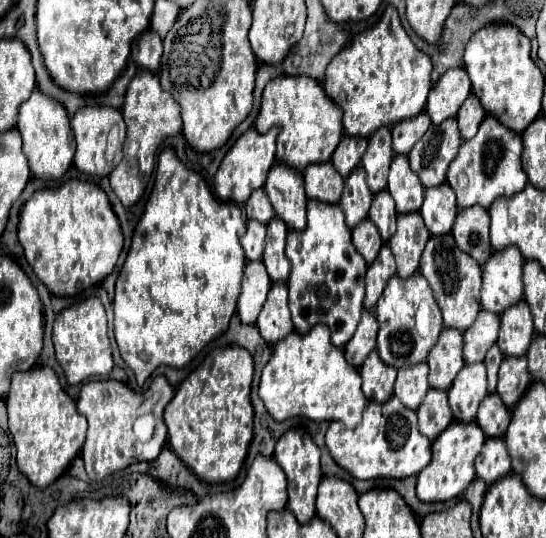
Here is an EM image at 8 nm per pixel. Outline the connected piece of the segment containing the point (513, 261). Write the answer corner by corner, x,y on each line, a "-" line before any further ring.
517,248
493,252
489,264
483,266
481,306
493,314
503,314
509,306
523,298
523,262

